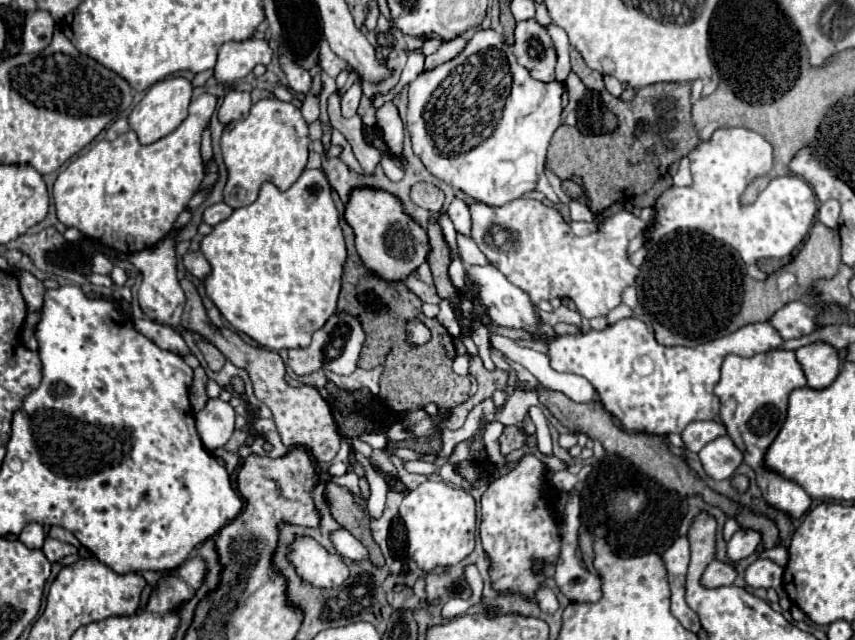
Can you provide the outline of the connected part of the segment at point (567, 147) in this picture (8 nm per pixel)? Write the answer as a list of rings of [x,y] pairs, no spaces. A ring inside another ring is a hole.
[[[571,51],[571,69],[591,91],[597,91],[603,103],[619,119],[619,129],[611,135],[589,137],[577,141],[577,135],[563,135],[563,127],[555,131],[559,139],[551,141],[547,163],[561,179],[581,177],[585,191],[591,199],[589,207],[595,215],[617,201],[625,201],[637,193],[651,189],[653,181],[667,173],[667,169],[685,157],[697,143],[695,125],[691,119],[691,83],[655,83],[637,91],[633,101],[621,101],[613,97],[601,81],[601,73],[585,65],[581,55]],[[655,171],[659,175],[655,175]]]

